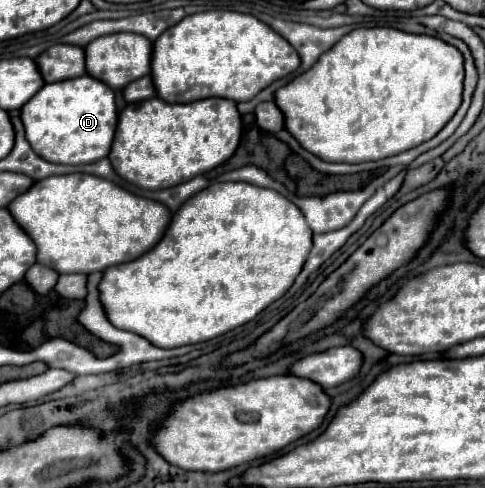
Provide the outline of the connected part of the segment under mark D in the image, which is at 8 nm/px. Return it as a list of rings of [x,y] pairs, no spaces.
[[[89,74],[45,84],[27,106],[21,110],[27,140],[31,148],[55,164],[91,164],[105,158],[111,150],[111,142],[117,130],[117,104],[115,92]]]

